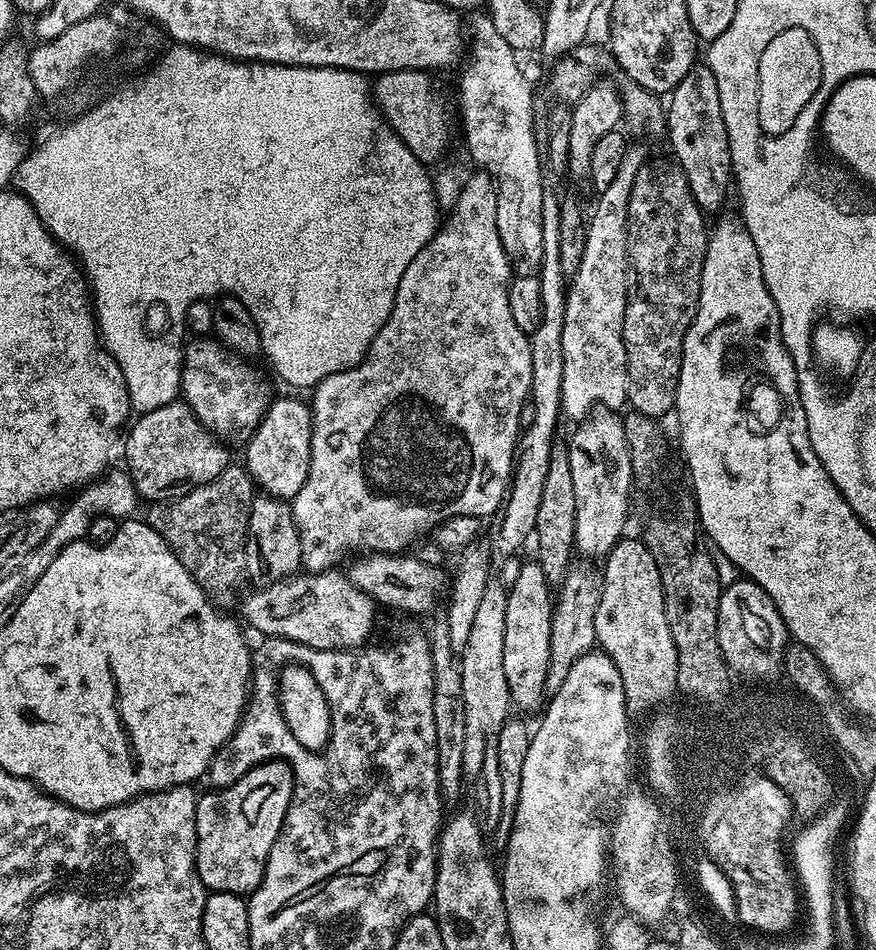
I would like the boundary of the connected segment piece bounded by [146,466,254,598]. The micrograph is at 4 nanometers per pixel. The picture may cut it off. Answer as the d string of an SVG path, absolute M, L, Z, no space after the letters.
M229 466L210 482L179 496L165 507L156 502L146 522L160 533L170 550L186 566L209 597L224 596L244 576L244 542L248 538L254 481L243 466Z

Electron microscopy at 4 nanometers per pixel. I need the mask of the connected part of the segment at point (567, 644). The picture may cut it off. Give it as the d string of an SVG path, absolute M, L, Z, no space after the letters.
M572 574L565 581L559 594L554 604L551 620L550 662L547 663L544 686L545 693L550 696L558 692L564 679L570 674L574 662L595 647L594 614L598 610L600 601L600 584L597 581L587 580L584 576Z

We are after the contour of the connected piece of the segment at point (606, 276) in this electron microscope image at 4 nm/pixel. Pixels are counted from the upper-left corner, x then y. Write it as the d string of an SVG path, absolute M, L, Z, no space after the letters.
M636 142L629 143L626 154L622 154L622 167L618 174L595 197L596 209L587 217L586 248L578 270L570 278L566 298L566 316L562 331L563 363L561 408L575 422L583 421L593 415L601 404L604 410L620 410L628 404L628 363L624 345L624 315L628 305L630 287L630 269L628 267L628 211L630 210L630 190L634 190L634 178L638 170L649 159L650 153Z

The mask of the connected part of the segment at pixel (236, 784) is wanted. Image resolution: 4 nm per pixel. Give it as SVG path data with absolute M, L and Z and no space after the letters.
M270 760L252 768L242 778L229 782L225 788L216 788L196 801L196 873L209 893L234 892L251 894L260 887L270 846L280 833L286 810L292 797L292 768L282 760Z

